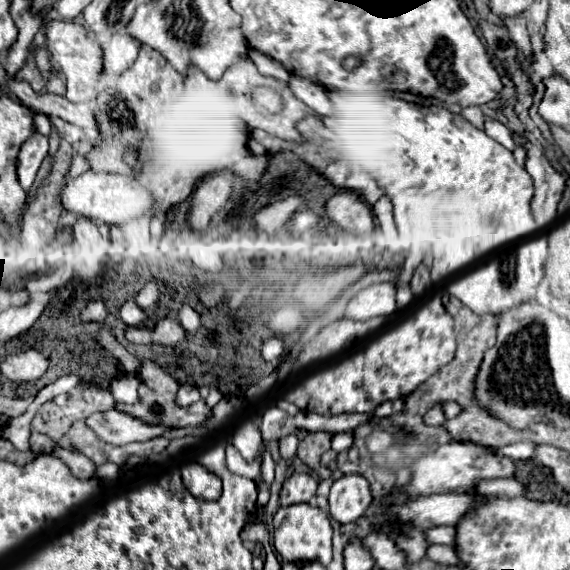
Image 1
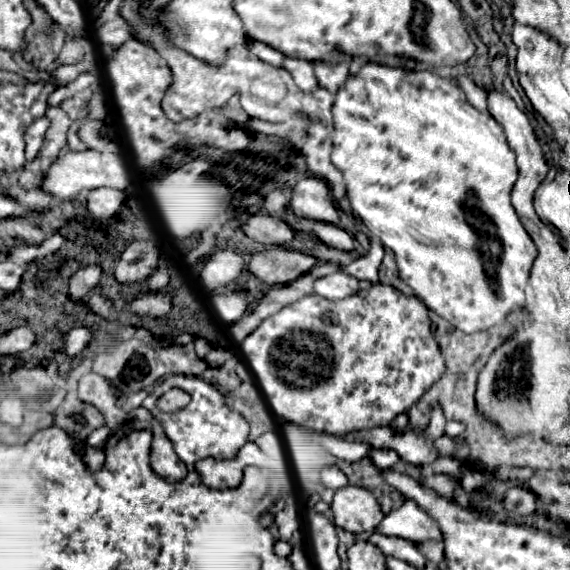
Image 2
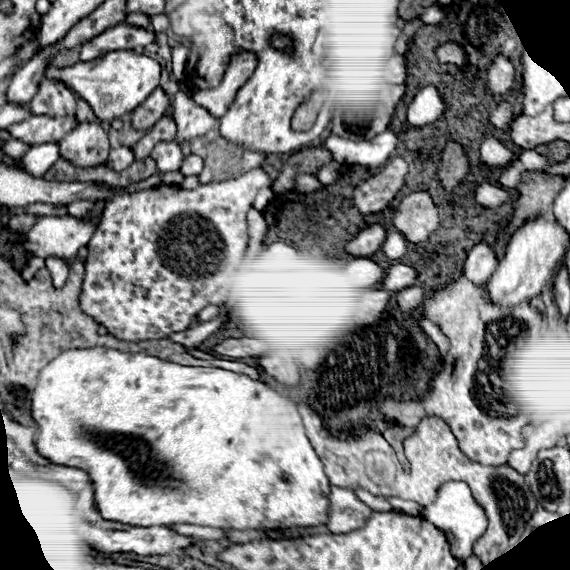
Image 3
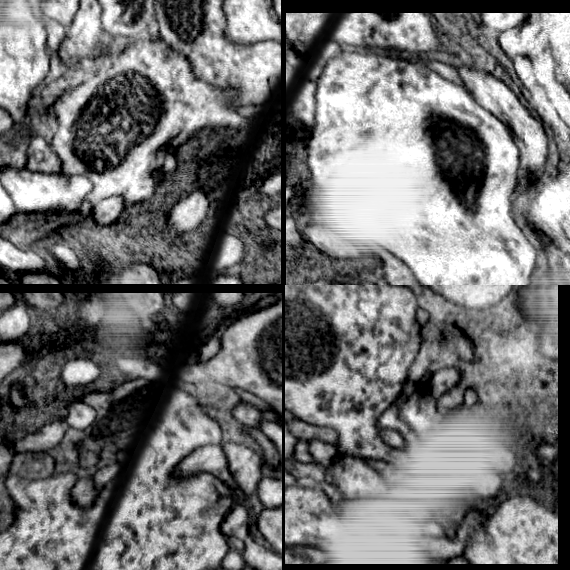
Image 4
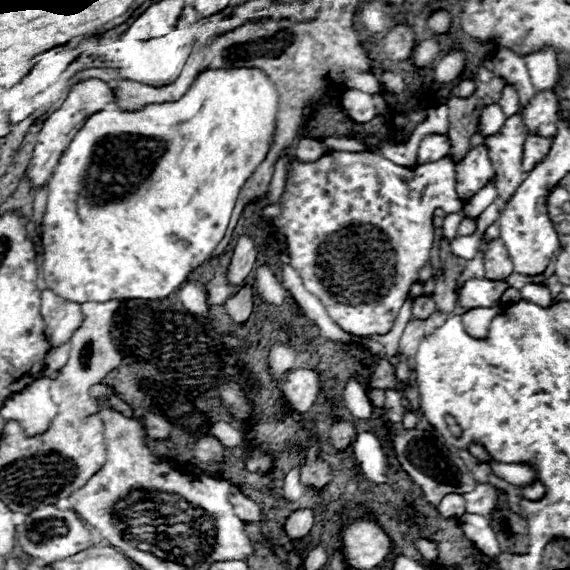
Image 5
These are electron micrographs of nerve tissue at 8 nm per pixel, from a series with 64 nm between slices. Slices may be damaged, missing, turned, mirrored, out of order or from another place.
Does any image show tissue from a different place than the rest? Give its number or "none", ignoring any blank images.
none

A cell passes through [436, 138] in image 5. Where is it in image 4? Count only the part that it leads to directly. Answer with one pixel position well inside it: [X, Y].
[392, 437]

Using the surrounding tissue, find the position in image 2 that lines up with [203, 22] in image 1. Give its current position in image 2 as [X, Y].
[202, 26]

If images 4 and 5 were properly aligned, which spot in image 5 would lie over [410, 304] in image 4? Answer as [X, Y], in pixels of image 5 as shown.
[297, 162]

